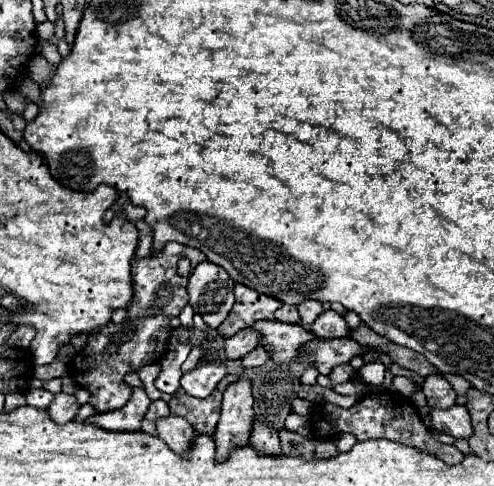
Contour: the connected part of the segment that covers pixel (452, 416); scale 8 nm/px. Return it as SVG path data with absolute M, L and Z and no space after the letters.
M453 404L451 408L437 410L429 406L429 418L437 432L449 434L453 438L469 438L471 436L471 420L465 406Z

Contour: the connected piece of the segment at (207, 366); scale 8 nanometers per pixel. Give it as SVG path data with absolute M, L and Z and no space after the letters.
M205 360L197 368L181 374L181 388L195 398L207 398L225 374L227 368L223 364Z

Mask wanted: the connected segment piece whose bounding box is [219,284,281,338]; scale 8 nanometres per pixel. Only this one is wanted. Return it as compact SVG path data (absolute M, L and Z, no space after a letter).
M235 284L235 304L227 320L219 326L219 334L231 338L241 328L253 326L259 320L271 320L279 306L279 300L259 294L243 284Z

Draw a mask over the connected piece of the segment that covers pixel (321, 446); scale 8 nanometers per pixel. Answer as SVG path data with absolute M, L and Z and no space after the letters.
M325 438L315 440L315 456L329 458L329 456L335 456L335 454L337 454L337 448L331 440L325 440Z

